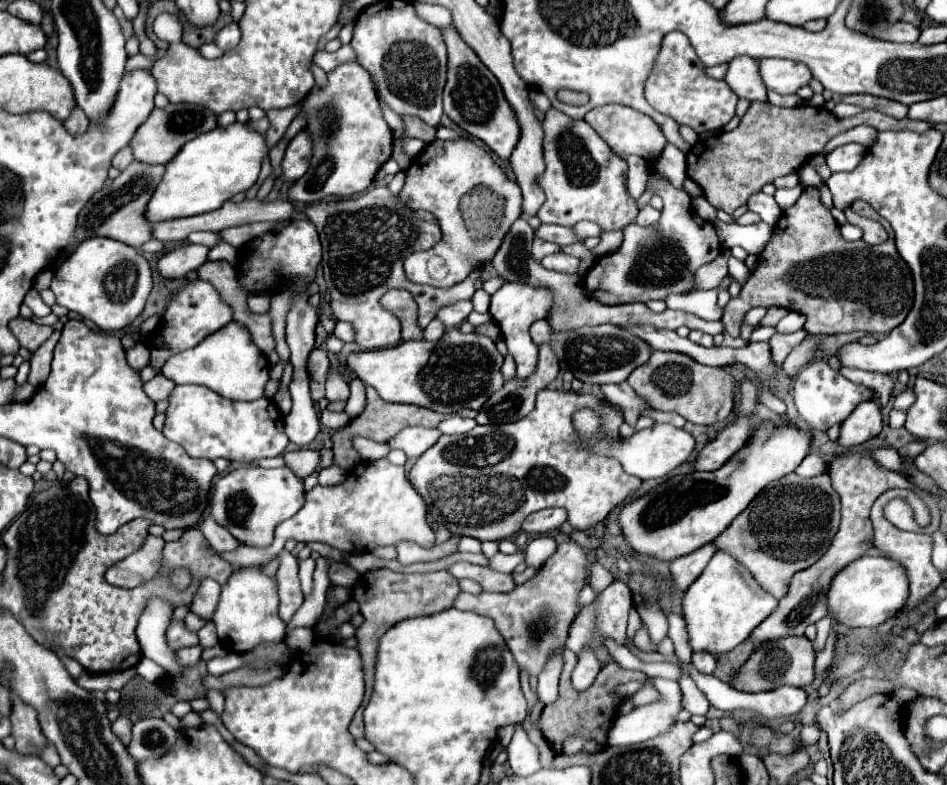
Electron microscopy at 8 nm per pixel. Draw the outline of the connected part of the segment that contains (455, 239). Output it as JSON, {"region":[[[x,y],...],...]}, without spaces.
{"region":[[[434,140],[426,146],[422,154],[418,154],[410,168],[406,170],[408,178],[400,192],[400,200],[412,210],[428,210],[432,212],[442,228],[442,242],[440,246],[432,246],[428,252],[414,252],[404,262],[404,272],[412,282],[428,284],[436,288],[450,288],[456,282],[462,282],[474,264],[488,262],[496,250],[500,248],[502,238],[508,234],[510,226],[522,214],[522,194],[516,180],[510,180],[502,168],[492,160],[492,156],[476,146],[472,140]]]}

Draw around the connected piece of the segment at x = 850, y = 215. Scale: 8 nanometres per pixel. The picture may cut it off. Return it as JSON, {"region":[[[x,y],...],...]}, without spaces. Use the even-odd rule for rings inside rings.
{"region":[[[846,210],[844,214],[846,214],[846,218],[848,218],[850,224],[862,228],[862,232],[864,232],[862,240],[864,240],[866,244],[882,244],[882,242],[888,238],[888,234],[886,234],[886,230],[882,228],[882,224],[878,224],[878,222],[874,222],[874,220],[868,220],[868,218],[862,218],[862,216],[858,216],[858,214],[852,212],[852,210]]]}

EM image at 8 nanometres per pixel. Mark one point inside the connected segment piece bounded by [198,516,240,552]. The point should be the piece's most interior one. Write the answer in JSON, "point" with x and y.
{"point":[220,540]}

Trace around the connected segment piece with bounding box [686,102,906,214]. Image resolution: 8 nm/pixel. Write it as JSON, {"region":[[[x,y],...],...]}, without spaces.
{"region":[[[754,102],[750,104],[748,112],[744,114],[744,118],[740,120],[738,128],[732,130],[732,132],[720,132],[716,136],[710,136],[706,140],[700,140],[698,142],[698,148],[690,150],[686,154],[686,162],[688,162],[688,174],[690,178],[702,188],[706,200],[716,206],[718,210],[724,210],[728,214],[732,214],[738,206],[746,204],[748,198],[756,192],[762,190],[764,184],[772,182],[774,178],[778,176],[788,176],[792,174],[792,170],[800,170],[812,156],[816,154],[822,154],[824,152],[824,146],[840,132],[846,132],[854,126],[860,126],[860,124],[868,124],[876,130],[902,130],[902,124],[906,122],[900,122],[896,118],[890,118],[890,116],[884,116],[880,114],[878,110],[864,110],[856,116],[850,116],[850,118],[836,118],[832,112],[824,110],[824,108],[816,108],[816,106],[810,106],[810,104],[802,104],[802,106],[796,106],[796,108],[778,108],[778,106],[772,106],[770,102]]]}

